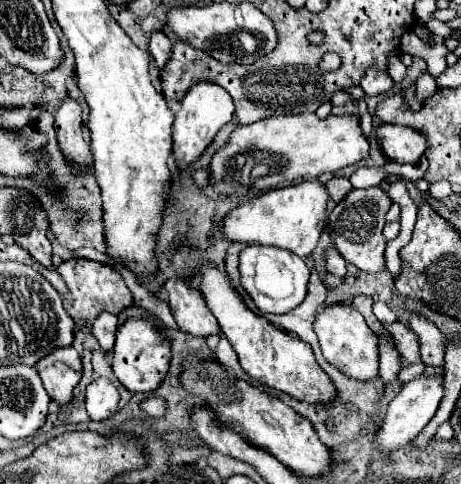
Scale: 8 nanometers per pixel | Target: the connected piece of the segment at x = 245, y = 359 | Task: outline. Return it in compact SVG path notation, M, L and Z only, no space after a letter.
M202 263L202 295L214 313L214 317L220 323L222 333L232 343L234 351L238 353L242 369L262 385L284 391L290 397L302 401L302 403L316 403L316 405L328 405L336 399L336 389L322 371L322 367L316 363L314 353L308 343L302 339L274 327L268 319L252 313L246 303L238 297L238 293L230 287L228 277L222 269L218 269L212 263Z

